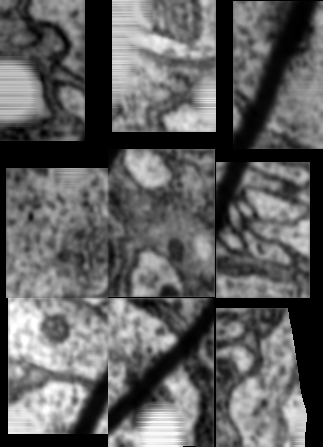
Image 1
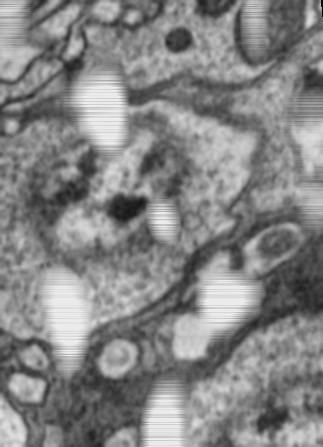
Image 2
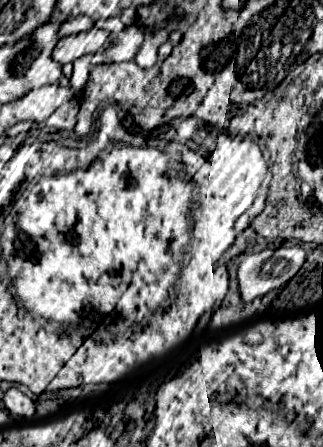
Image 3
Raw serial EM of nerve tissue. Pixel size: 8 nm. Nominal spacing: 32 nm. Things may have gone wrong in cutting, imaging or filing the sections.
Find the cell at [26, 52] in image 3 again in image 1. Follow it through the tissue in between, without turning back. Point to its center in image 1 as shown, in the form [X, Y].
[271, 208]

